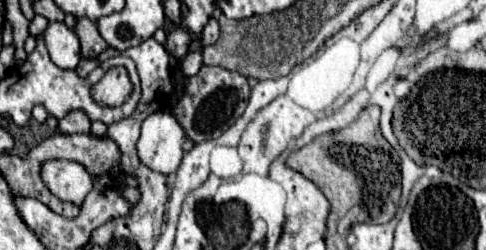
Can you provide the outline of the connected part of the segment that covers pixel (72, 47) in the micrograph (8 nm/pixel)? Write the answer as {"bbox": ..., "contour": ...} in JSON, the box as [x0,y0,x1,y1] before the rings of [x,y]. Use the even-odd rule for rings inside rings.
{"bbox":[43,22,81,70],"contour":[[[51,22],[45,28],[43,36],[45,36],[49,56],[59,68],[71,68],[73,70],[79,64],[81,44],[79,44],[79,38],[75,36],[73,30],[69,30],[61,22]]]}

